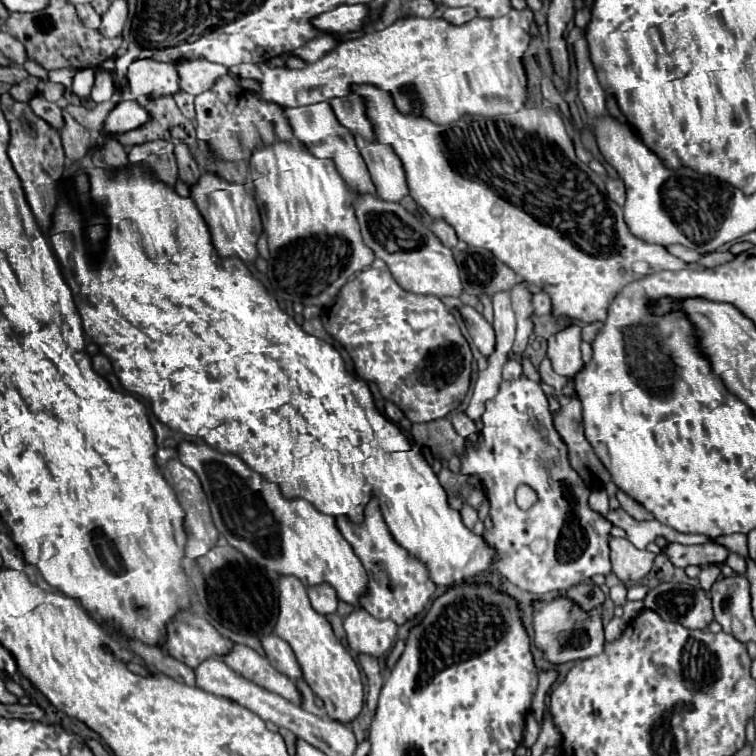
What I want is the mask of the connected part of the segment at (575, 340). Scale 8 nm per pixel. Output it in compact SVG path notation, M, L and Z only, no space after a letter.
M569 325L563 331L557 331L547 339L547 355L553 363L555 373L573 377L575 373L581 371L583 361L581 361L581 327L579 325Z

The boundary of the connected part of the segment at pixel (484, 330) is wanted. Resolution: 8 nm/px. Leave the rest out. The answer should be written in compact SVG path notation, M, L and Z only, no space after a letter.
M463 307L459 313L463 315L465 325L469 329L469 335L473 337L473 343L477 345L477 349L483 355L491 355L495 351L495 331L493 331L493 327L473 307Z

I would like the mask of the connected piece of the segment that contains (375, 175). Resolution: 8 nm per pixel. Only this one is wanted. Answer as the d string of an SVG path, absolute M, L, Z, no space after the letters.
M373 141L361 149L361 155L377 187L377 195L383 201L401 201L405 195L409 195L403 163L391 145Z

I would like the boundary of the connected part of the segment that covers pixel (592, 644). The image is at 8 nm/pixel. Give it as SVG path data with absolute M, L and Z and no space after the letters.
M557 595L551 601L531 601L533 607L533 627L535 627L535 647L543 653L543 659L557 667L569 661L583 661L603 653L605 649L605 627L601 607L585 611L577 601L565 595Z

